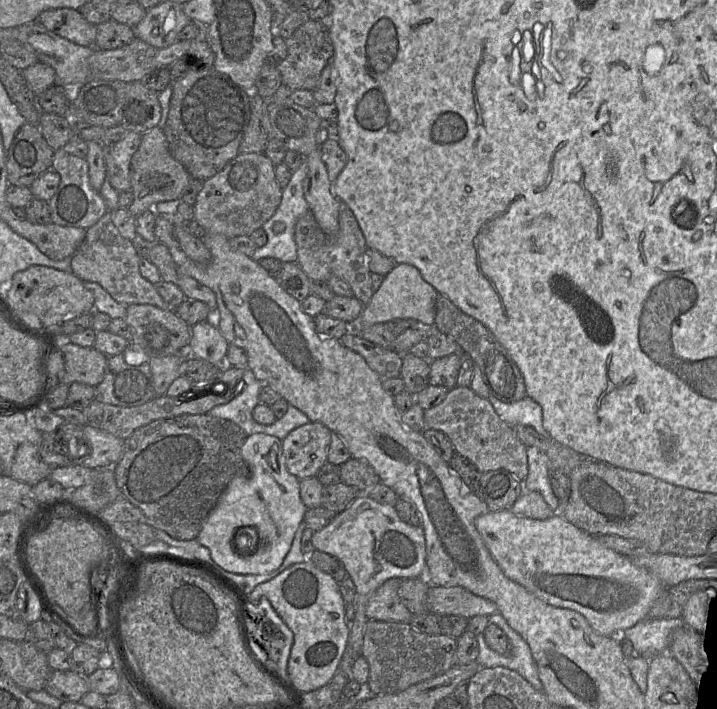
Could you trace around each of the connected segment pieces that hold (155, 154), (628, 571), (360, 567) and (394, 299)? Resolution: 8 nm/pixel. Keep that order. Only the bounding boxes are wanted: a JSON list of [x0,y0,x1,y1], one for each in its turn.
[[128,127,192,216],[475,510,664,637],[312,494,426,674],[351,264,438,330]]

